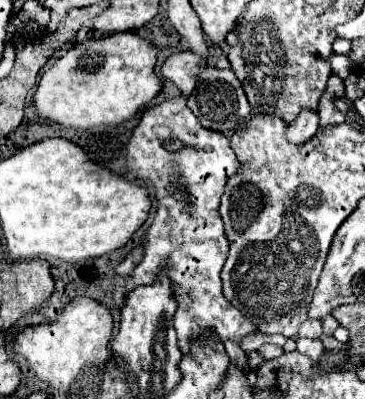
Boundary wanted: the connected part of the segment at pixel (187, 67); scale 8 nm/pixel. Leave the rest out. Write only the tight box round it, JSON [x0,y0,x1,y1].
[160,51,206,95]

